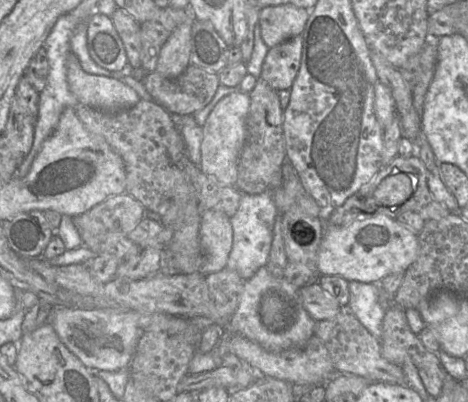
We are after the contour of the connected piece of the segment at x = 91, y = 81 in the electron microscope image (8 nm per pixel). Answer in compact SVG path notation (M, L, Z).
M70 53L67 68L69 89L80 104L103 110L122 110L142 100L133 88L118 79L85 72L78 58Z

